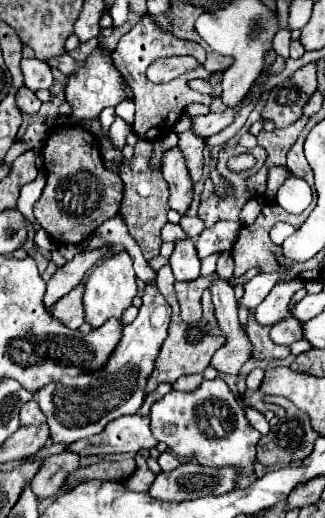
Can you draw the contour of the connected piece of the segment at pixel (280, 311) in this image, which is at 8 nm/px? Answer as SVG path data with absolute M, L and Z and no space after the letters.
M301 280L275 284L273 292L263 300L263 304L257 306L257 310L253 314L255 320L259 324L263 324L263 326L271 326L271 324L283 320L287 316L287 312L289 312L289 300L291 300L293 292L303 288L303 284L305 282L301 282Z

